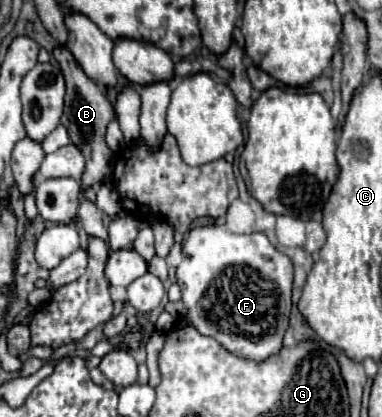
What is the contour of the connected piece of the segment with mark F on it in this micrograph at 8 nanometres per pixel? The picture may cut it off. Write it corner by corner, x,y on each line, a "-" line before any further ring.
225,225
195,227
183,243
177,283
191,325
247,361
267,361
281,351
291,315
293,263
263,233
235,235

